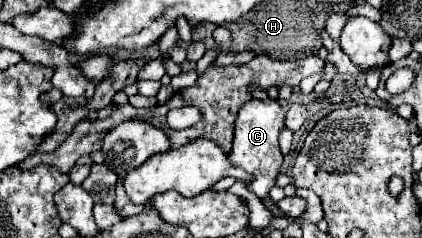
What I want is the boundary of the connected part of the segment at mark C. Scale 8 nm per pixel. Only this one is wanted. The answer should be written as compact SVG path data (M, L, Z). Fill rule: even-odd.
M250 99L248 103L242 105L242 109L238 111L236 117L236 131L234 131L234 147L230 151L230 161L238 167L242 167L246 173L254 175L254 181L248 183L248 189L254 191L260 199L264 199L268 195L268 191L272 189L276 175L280 173L280 165L282 165L282 153L280 153L280 145L278 145L278 135L284 129L284 119L286 113L282 109L282 105L276 99Z

